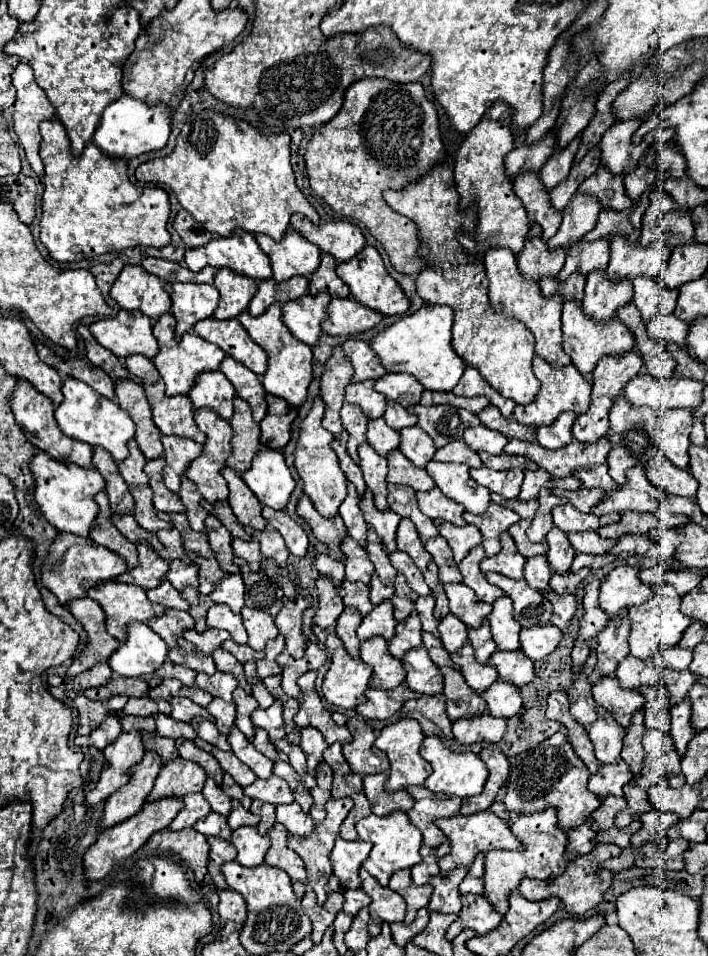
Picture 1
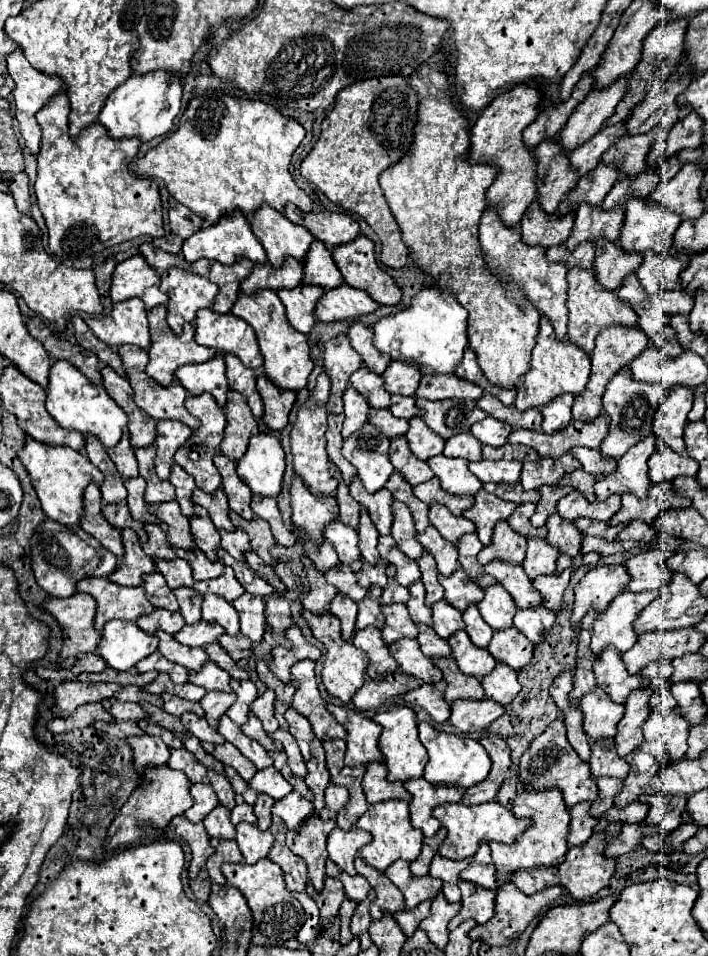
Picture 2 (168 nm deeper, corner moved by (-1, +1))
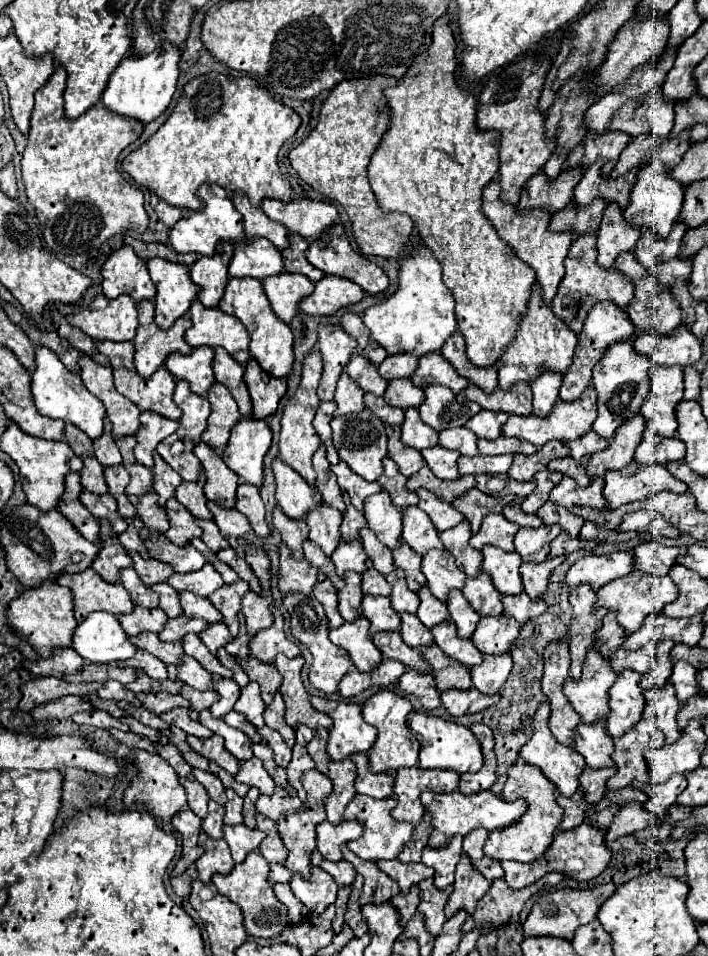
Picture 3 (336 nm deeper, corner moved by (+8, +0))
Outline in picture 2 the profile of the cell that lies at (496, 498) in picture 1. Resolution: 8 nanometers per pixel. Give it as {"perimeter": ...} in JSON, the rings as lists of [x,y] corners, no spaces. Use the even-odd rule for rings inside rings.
{"perimeter":[[[483,483],[483,489],[485,491],[491,491],[493,495],[505,499],[505,501],[513,501],[517,505],[525,503],[525,501],[531,501],[531,503],[537,503],[539,501],[539,491],[525,491],[519,483]]]}

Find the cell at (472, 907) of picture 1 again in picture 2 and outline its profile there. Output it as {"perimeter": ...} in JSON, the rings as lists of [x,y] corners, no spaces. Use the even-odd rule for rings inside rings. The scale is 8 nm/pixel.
{"perimeter":[[[459,881],[461,897],[461,911],[449,921],[449,929],[453,931],[461,921],[475,919],[477,923],[485,923],[495,913],[495,891],[483,889],[471,881]]]}

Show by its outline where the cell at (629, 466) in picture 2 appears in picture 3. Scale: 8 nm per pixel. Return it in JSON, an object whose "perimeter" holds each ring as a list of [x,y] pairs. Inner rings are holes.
{"perimeter":[[[638,414],[636,418],[630,418],[630,422],[620,426],[610,446],[590,458],[586,466],[586,474],[590,474],[590,480],[604,478],[604,474],[610,470],[626,468],[634,460],[634,450],[642,442],[644,432],[646,432],[646,422],[642,414]]]}

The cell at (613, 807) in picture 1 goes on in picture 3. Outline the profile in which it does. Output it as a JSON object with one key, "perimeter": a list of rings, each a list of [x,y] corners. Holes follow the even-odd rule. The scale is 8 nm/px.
{"perimeter":[[[584,768],[580,774],[580,786],[584,788],[584,802],[586,804],[598,804],[606,792],[606,782],[616,774],[616,768],[604,768],[604,770],[592,770]]]}

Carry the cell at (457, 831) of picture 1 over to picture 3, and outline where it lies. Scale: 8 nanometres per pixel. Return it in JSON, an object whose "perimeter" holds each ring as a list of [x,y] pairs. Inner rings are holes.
{"perimeter":[[[490,790],[486,792],[478,792],[472,796],[464,796],[460,792],[450,792],[450,794],[434,794],[434,792],[424,792],[422,794],[422,806],[426,812],[432,814],[432,824],[434,824],[434,834],[428,842],[430,848],[442,848],[448,846],[450,838],[454,834],[470,834],[476,828],[484,828],[488,832],[492,830],[500,830],[506,828],[514,822],[518,822],[522,818],[522,814],[526,812],[526,802],[524,800],[516,800],[516,802],[504,802],[500,796],[492,794]]]}

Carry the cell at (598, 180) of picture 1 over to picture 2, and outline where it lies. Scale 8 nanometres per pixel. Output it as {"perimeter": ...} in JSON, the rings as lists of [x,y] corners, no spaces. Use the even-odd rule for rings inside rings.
{"perimeter":[[[659,123],[645,135],[629,135],[621,137],[617,143],[603,153],[605,163],[615,163],[619,167],[621,177],[631,177],[631,173],[639,173],[647,167],[647,153],[657,139],[667,139],[673,125]]]}

